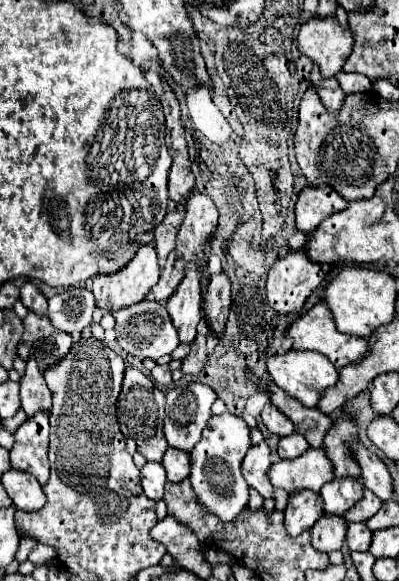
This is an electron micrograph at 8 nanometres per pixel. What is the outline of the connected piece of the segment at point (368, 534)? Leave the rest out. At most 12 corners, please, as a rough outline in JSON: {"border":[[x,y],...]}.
{"border":[[348,523],[350,551],[368,551],[372,531],[366,523]]}

